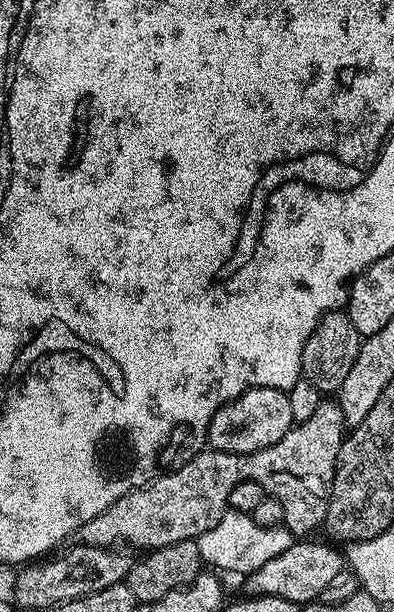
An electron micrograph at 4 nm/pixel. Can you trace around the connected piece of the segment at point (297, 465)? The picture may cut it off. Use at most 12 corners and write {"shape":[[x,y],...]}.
{"shape":[[322,401],[278,445],[205,449],[80,527],[86,547],[196,540],[258,481],[291,535],[324,526],[345,434]]}

